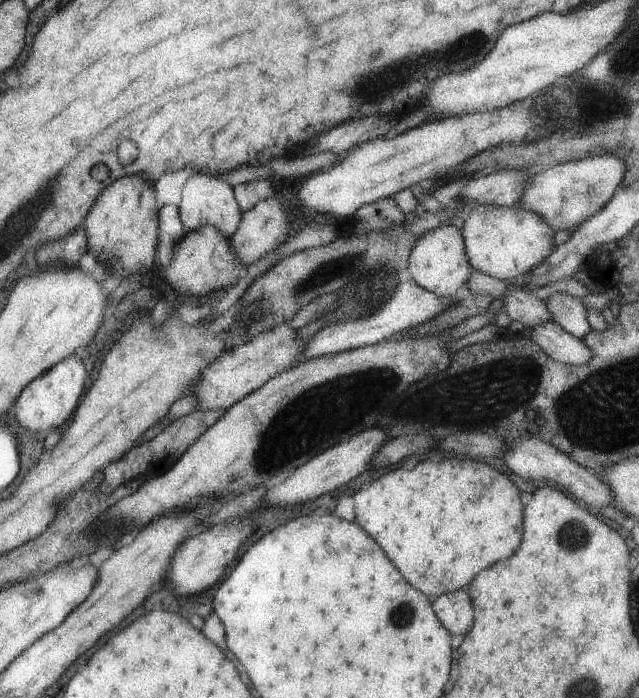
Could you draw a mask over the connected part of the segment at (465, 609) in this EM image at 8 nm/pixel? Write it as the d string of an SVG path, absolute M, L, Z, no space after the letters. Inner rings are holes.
M457 590L431 599L440 622L451 634L468 634L474 624L474 608L466 590Z

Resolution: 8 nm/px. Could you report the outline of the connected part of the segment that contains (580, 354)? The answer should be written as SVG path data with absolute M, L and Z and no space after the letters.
M552 319L529 329L530 340L538 345L556 362L583 365L589 362L592 353L582 339L566 332Z

